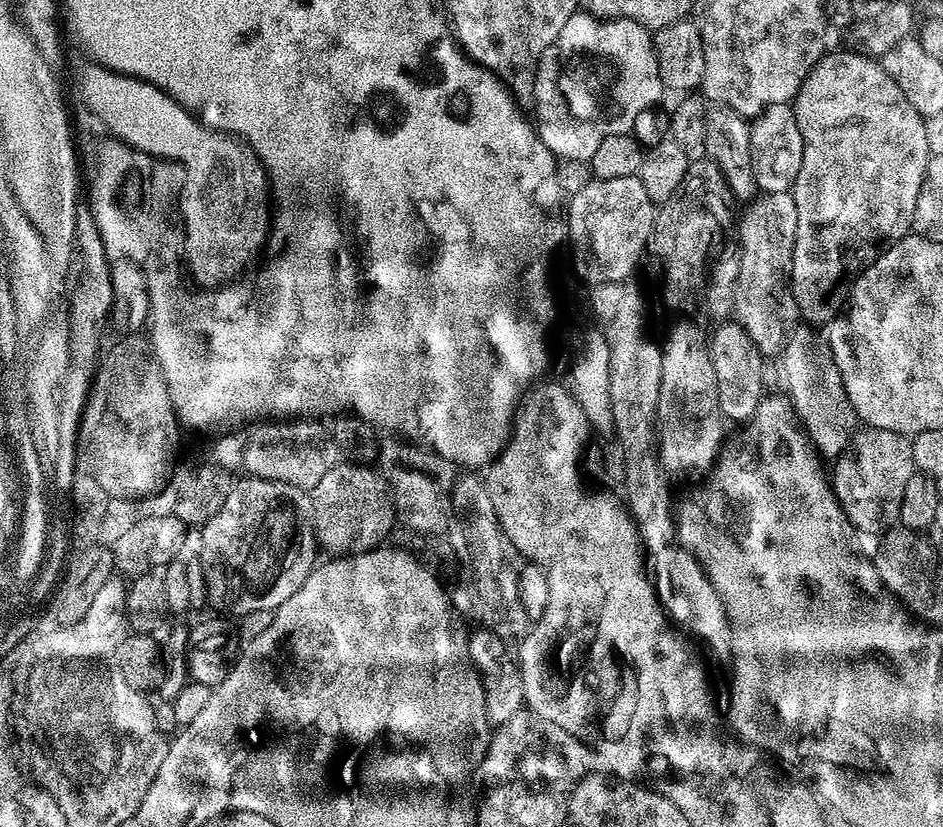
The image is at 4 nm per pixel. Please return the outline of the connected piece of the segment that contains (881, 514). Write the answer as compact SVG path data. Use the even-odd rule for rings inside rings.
M867 426L857 427L848 445L835 457L830 470L830 487L845 521L860 532L883 534L900 519L902 494L906 482L916 472L912 440L894 430L878 430Z

